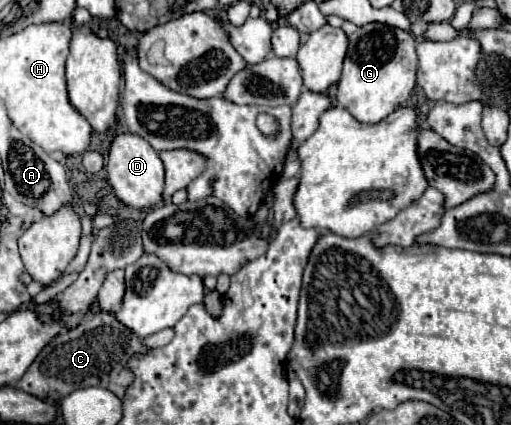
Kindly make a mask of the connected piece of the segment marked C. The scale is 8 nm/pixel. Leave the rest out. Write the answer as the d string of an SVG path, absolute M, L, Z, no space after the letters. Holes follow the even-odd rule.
M91 313L77 325L77 329L65 331L57 335L49 345L43 347L41 355L31 363L25 371L17 389L35 395L39 399L53 399L61 401L69 393L81 387L105 387L113 391L119 399L125 395L129 385L133 383L135 375L127 367L129 359L135 353L149 353L151 349L143 345L141 337L137 337L131 329L127 329L115 315L111 313ZM55 339L57 339L57 353L55 353Z

